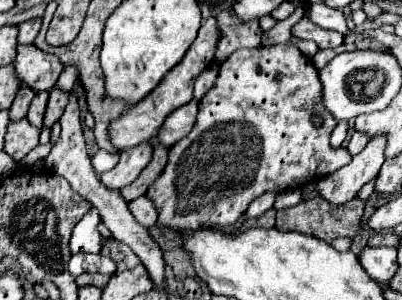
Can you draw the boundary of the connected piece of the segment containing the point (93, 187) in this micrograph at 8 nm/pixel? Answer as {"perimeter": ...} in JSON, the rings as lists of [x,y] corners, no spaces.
{"perimeter":[[[70,96],[70,104],[66,106],[66,112],[60,120],[62,124],[62,134],[60,134],[60,140],[58,144],[52,148],[52,152],[48,154],[46,158],[46,166],[48,170],[52,170],[54,174],[60,174],[64,176],[72,190],[76,190],[80,196],[84,196],[98,212],[100,212],[100,218],[102,222],[106,224],[106,228],[112,232],[112,236],[120,242],[124,242],[126,246],[132,248],[132,252],[142,260],[142,264],[146,266],[150,278],[154,280],[154,284],[162,284],[162,278],[164,278],[164,260],[162,260],[162,252],[158,248],[158,244],[148,236],[146,228],[142,228],[136,218],[130,214],[128,210],[128,204],[124,202],[124,198],[120,196],[120,192],[112,192],[108,190],[96,176],[92,164],[90,164],[90,158],[86,154],[86,146],[84,146],[84,136],[82,136],[82,124],[80,124],[80,112],[78,112],[78,102],[74,96]]]}

